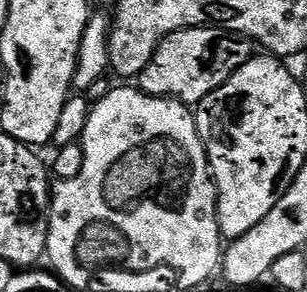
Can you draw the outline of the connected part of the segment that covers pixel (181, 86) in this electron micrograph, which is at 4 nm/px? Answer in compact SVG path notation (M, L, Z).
M211 27L180 29L160 42L148 66L140 72L138 85L152 97L170 97L195 107L206 95L222 87L253 55L254 42L250 37Z

